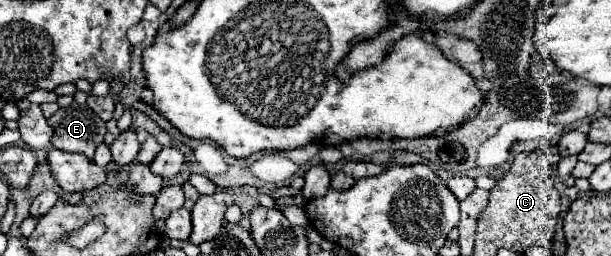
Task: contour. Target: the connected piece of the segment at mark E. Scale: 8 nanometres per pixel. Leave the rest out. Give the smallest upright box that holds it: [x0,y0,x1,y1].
[48,102,106,160]

